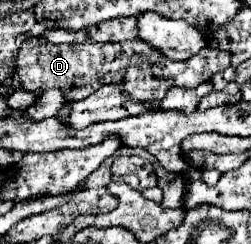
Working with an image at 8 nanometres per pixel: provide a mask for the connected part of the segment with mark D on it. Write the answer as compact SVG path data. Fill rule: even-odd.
M44 37L28 39L18 53L18 67L22 87L40 97L48 89L60 89L64 101L82 101L90 93L98 91L102 85L118 83L134 97L134 101L150 101L150 105L158 105L166 91L172 87L170 79L156 79L150 73L150 67L160 57L160 51L152 49L142 39L98 45L98 43L82 43L82 45L54 45Z

